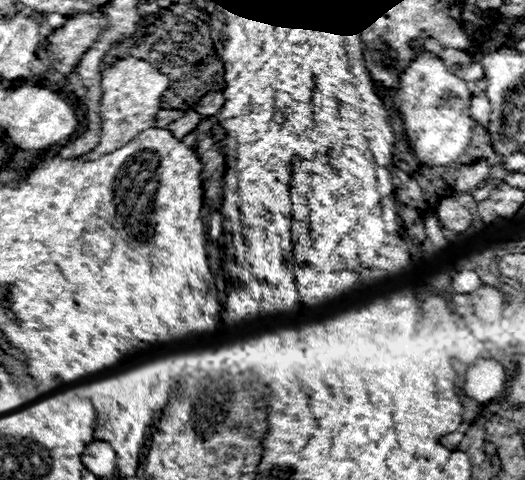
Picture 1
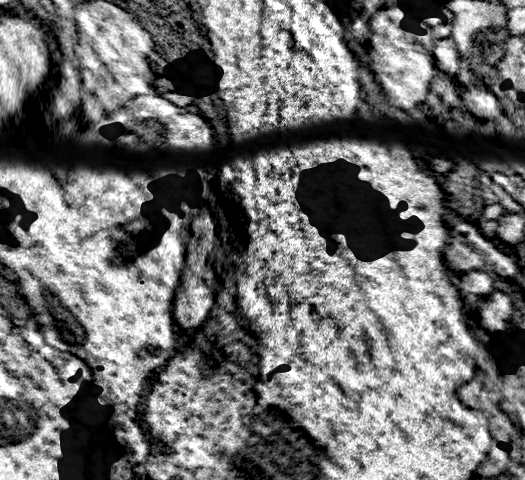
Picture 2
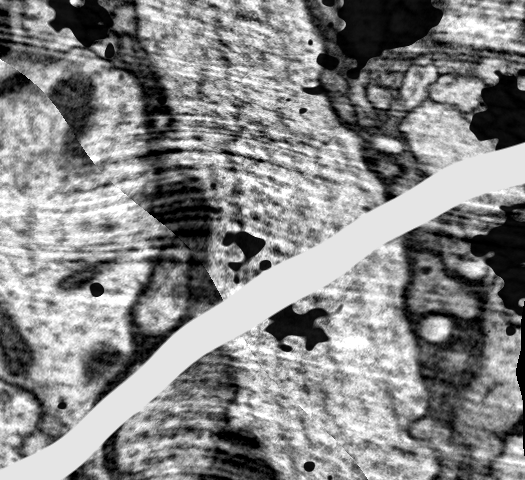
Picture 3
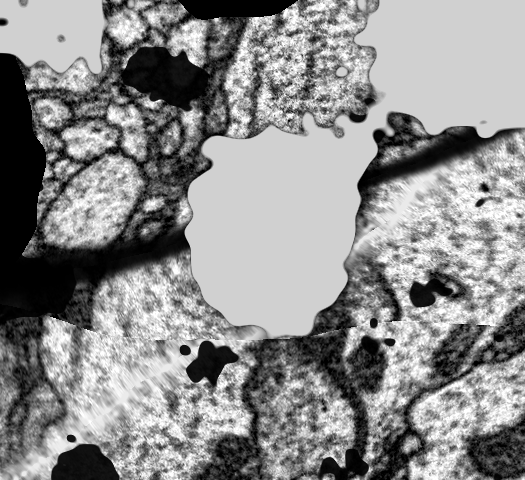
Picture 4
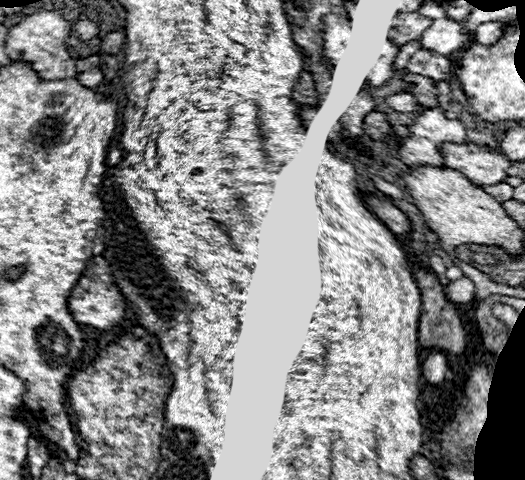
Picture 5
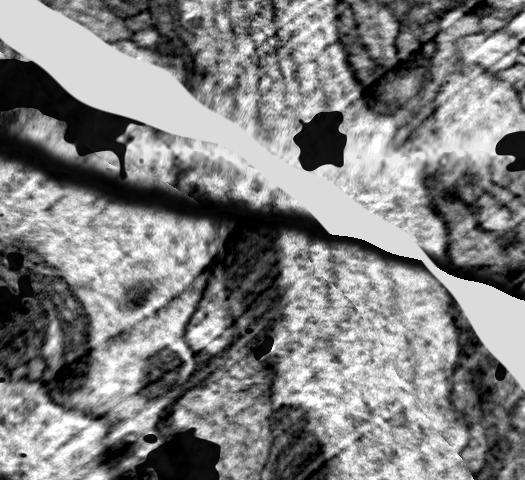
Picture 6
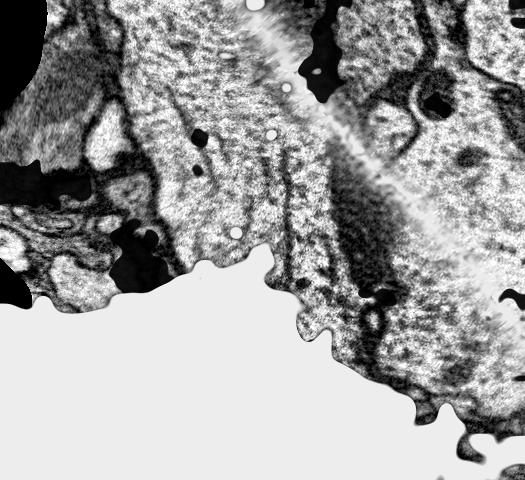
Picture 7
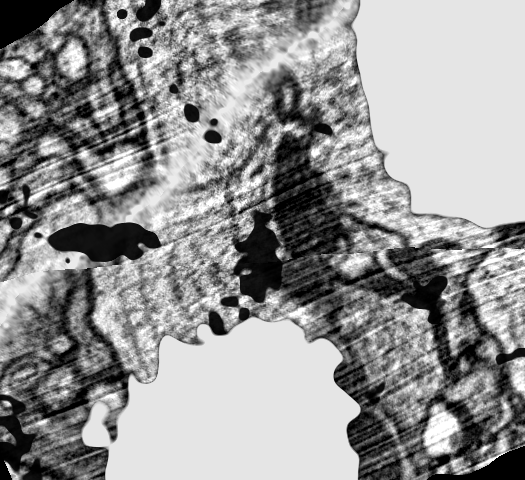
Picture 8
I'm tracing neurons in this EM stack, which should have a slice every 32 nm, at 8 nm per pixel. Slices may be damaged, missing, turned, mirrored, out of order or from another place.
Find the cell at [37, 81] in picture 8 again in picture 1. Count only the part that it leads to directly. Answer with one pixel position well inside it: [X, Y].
[481, 107]

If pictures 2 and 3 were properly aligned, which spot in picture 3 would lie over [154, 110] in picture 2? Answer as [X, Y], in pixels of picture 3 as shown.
[84, 64]

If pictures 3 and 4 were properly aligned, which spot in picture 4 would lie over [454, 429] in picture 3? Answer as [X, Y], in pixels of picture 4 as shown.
[18, 392]

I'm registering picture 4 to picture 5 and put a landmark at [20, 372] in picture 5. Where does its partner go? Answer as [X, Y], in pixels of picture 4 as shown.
[405, 400]

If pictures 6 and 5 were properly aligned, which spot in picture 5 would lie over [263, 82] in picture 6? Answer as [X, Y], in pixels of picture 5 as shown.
[189, 112]

